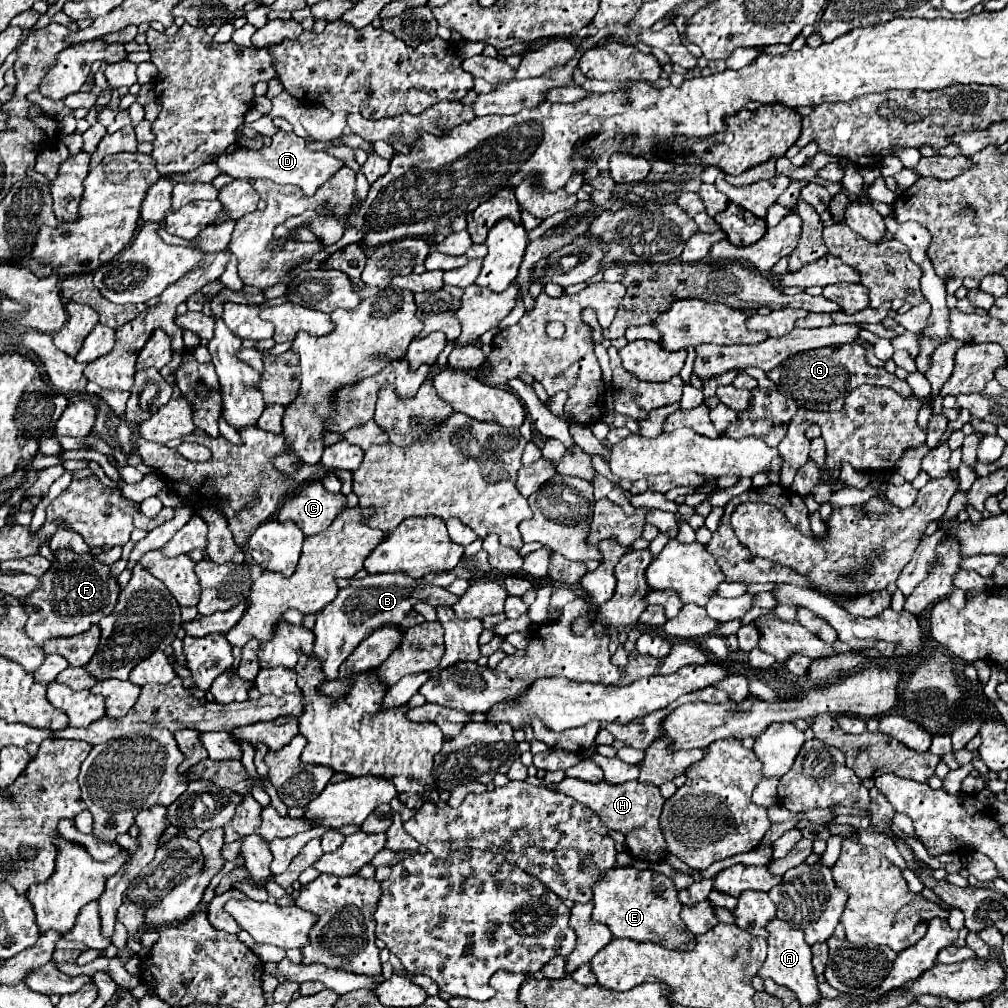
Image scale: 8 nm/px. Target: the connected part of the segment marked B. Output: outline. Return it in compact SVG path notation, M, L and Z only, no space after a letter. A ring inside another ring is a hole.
M387 572L387 574L369 574L363 580L351 578L349 586L339 590L337 598L325 606L317 614L317 622L313 626L315 634L315 654L323 662L323 672L327 674L327 680L335 680L339 676L339 666L345 662L345 658L359 646L361 640L371 636L375 630L395 624L399 626L401 620L413 612L413 606L419 602L431 604L433 608L447 606L451 608L459 598L445 588L431 586L423 580L415 580L407 574Z

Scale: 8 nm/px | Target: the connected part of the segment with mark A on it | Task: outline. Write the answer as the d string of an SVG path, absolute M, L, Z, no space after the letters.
M773 918L765 928L769 932L769 938L767 938L769 954L767 954L767 960L763 962L763 966L759 968L757 976L763 980L769 978L769 980L777 982L779 986L787 986L789 990L793 990L797 994L797 1000L801 1002L801 1006L809 1006L815 1000L819 1000L821 994L817 988L817 978L815 978L813 966L811 966L811 948L803 940L803 932L791 928L785 920L779 920L779 918Z

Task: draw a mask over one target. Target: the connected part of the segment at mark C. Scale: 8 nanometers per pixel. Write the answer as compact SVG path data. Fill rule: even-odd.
M311 480L287 498L277 514L277 520L293 520L305 536L311 536L327 530L345 506L347 498L343 494L331 494L319 480Z

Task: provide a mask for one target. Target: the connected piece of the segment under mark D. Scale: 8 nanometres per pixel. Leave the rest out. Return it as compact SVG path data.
M277 132L271 138L271 146L263 150L239 150L235 154L223 154L215 158L215 164L221 168L223 174L235 176L235 178L247 178L257 180L265 178L275 184L295 184L303 188L307 196L313 196L345 162L337 156L331 156L327 152L313 152L307 148L305 140L295 136L295 132Z

